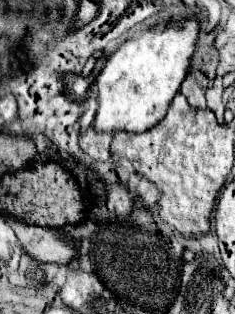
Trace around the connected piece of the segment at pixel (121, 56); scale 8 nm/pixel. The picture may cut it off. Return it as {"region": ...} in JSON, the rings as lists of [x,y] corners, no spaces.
{"region":[[[198,17],[180,19],[166,23],[162,29],[142,31],[128,37],[116,53],[110,55],[102,73],[96,77],[98,87],[98,113],[94,119],[96,131],[146,131],[154,127],[164,115],[178,93],[188,69],[192,55],[198,45],[200,21]]]}

